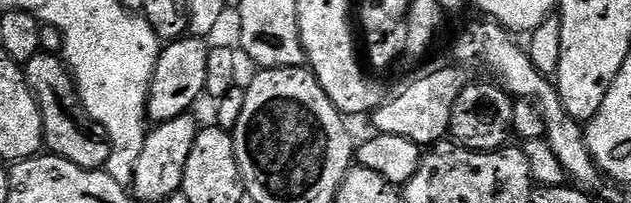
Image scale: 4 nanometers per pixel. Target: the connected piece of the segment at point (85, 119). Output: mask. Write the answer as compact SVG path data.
M39 52L25 62L24 72L28 87L33 91L42 112L42 140L45 148L55 157L68 159L76 167L102 169L110 158L110 138L104 130L90 118L78 97L74 85L74 75L66 67L61 56Z

